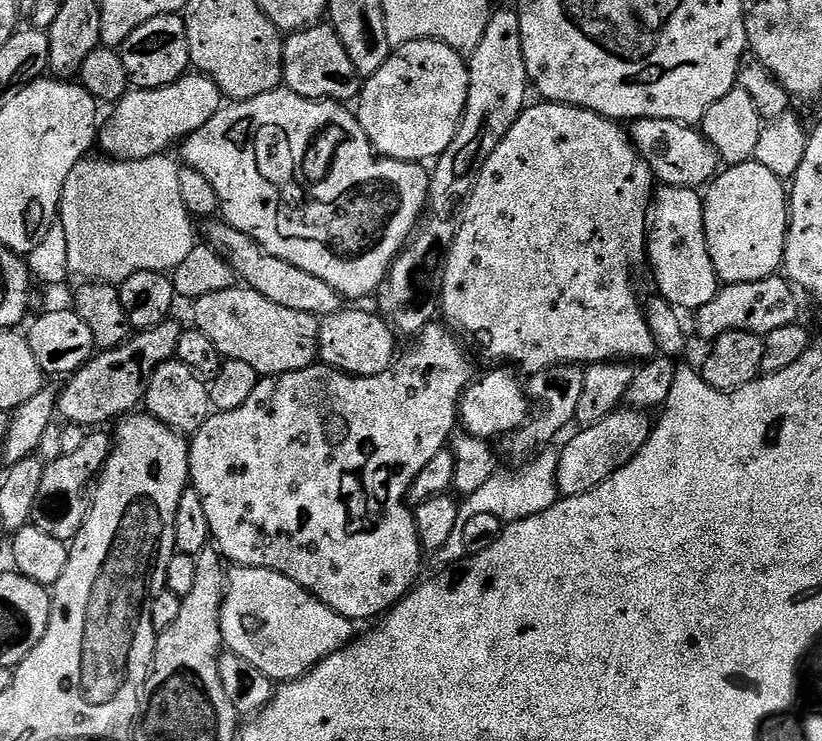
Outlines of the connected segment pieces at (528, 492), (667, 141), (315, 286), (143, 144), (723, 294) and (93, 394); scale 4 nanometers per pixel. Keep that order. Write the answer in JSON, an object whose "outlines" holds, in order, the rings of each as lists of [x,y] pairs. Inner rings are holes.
{"outlines":[[[[548,446],[527,462],[521,463],[516,473],[497,471],[478,490],[463,497],[460,505],[461,524],[470,522],[470,518],[475,518],[478,514],[494,514],[494,518],[501,522],[511,522],[542,514],[542,510],[550,510],[550,506],[554,506],[558,499],[556,470],[559,457],[559,451]]],[[[642,118],[633,120],[630,124],[630,135],[632,144],[636,147],[636,152],[648,163],[648,169],[651,170],[653,177],[661,185],[670,188],[694,188],[703,189],[717,175],[718,157],[716,151],[708,145],[708,139],[705,138],[703,131],[687,124],[680,124],[677,120],[663,120],[662,118]]],[[[212,218],[205,224],[208,225],[202,228],[203,243],[211,246],[223,260],[226,260],[247,287],[270,298],[270,302],[286,306],[288,310],[302,310],[317,318],[333,316],[335,312],[341,311],[340,293],[333,290],[326,282],[322,282],[322,278],[314,278],[314,274],[306,274],[306,270],[298,270],[298,266],[290,266],[290,262],[271,256],[249,236],[225,224],[223,219]]],[[[185,74],[161,88],[130,90],[122,99],[115,101],[116,113],[105,124],[103,121],[98,132],[98,148],[104,151],[101,153],[105,157],[118,160],[150,160],[163,157],[167,153],[164,151],[171,144],[179,145],[190,134],[194,134],[194,130],[202,130],[202,126],[206,126],[206,122],[210,122],[210,118],[218,114],[225,100],[219,86],[209,76],[199,74]]],[[[780,274],[767,276],[758,282],[724,284],[716,296],[695,313],[696,328],[705,342],[717,340],[727,332],[753,332],[756,336],[768,336],[770,330],[797,323],[795,294],[793,285]]],[[[169,318],[153,328],[133,331],[115,348],[97,351],[76,372],[67,377],[68,384],[58,392],[56,411],[61,421],[85,426],[104,426],[107,420],[117,421],[141,407],[148,378],[154,369],[175,357],[182,325]]]]}

